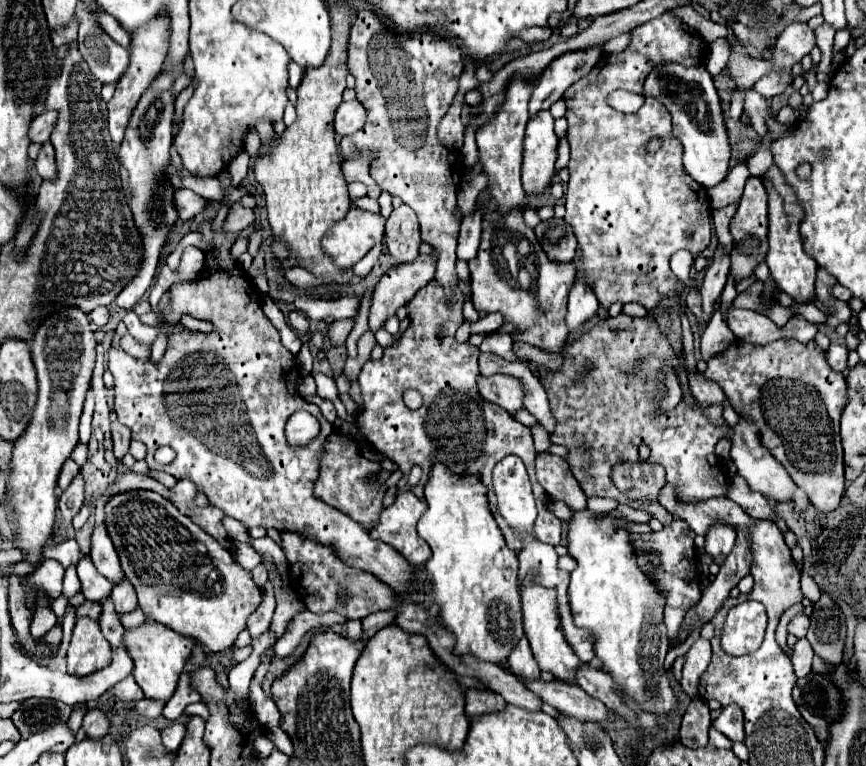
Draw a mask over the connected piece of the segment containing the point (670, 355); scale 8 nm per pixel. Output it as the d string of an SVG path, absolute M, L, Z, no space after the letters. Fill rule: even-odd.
M626 314L608 318L596 324L588 334L584 334L576 342L566 344L562 352L566 360L560 372L552 374L546 368L540 368L546 374L546 392L548 392L550 408L558 422L552 434L552 444L568 446L570 456L566 460L586 496L600 496L600 498L614 498L618 502L628 502L616 490L610 474L612 474L612 468L620 462L640 462L638 448L642 444L646 444L652 450L650 462L658 462L660 466L664 466L666 480L668 484L674 486L676 498L680 502L696 504L708 498L720 498L728 494L728 478L722 466L718 464L718 458L714 456L714 446L724 436L724 430L712 426L706 420L702 410L692 408L686 402L680 402L674 410L664 414L658 414L654 410L656 400L662 396L662 390L658 384L658 370L660 370L658 366L662 366L668 360L676 368L678 360L672 346L660 334L660 328L652 318L630 318ZM584 366L590 368L588 374L582 372L582 378L574 380L574 374L580 372Z

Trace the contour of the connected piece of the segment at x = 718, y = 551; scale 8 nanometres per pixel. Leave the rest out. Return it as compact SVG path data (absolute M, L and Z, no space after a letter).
M714 524L714 528L706 534L706 552L712 556L714 562L724 560L736 544L736 532L732 532L726 524Z

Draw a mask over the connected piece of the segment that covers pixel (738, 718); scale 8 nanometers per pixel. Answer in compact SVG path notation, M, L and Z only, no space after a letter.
M736 704L724 706L720 716L712 720L712 726L722 732L728 740L744 740L744 718L742 718L742 708Z

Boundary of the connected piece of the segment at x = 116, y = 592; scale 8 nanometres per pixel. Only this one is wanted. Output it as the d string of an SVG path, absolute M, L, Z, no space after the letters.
M124 580L120 584L114 584L110 598L114 602L114 610L116 610L118 618L122 618L124 614L134 612L138 608L138 600L134 596L134 588L132 588L132 584L128 580Z

